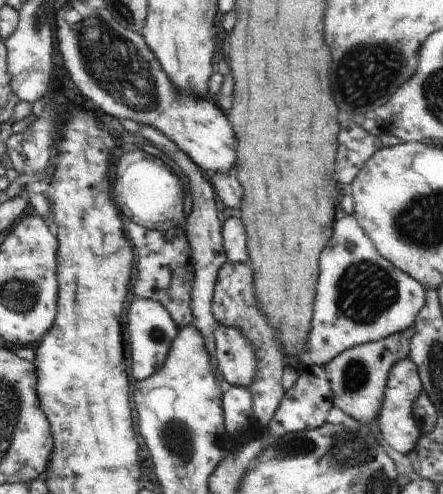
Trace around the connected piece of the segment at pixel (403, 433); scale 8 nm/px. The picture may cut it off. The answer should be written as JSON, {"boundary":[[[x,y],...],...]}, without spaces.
{"boundary":[[[407,357],[395,362],[391,367],[389,377],[387,377],[387,387],[383,395],[383,405],[379,409],[377,419],[374,423],[380,429],[381,438],[389,445],[403,455],[408,455],[415,451],[415,445],[422,436],[419,427],[413,419],[413,405],[422,392],[422,383],[419,379],[417,366]]]}

